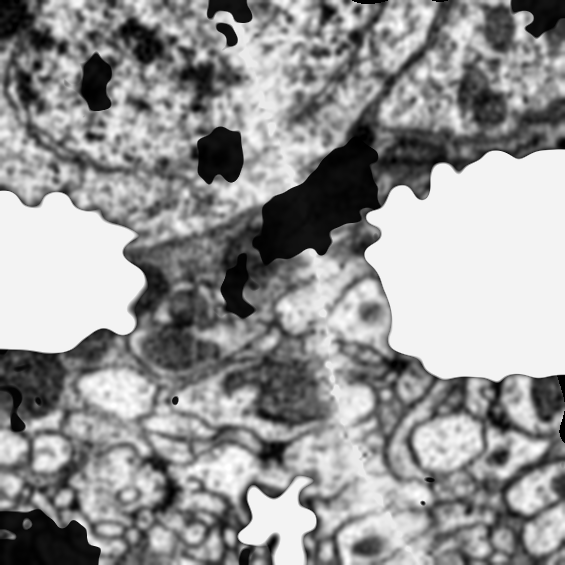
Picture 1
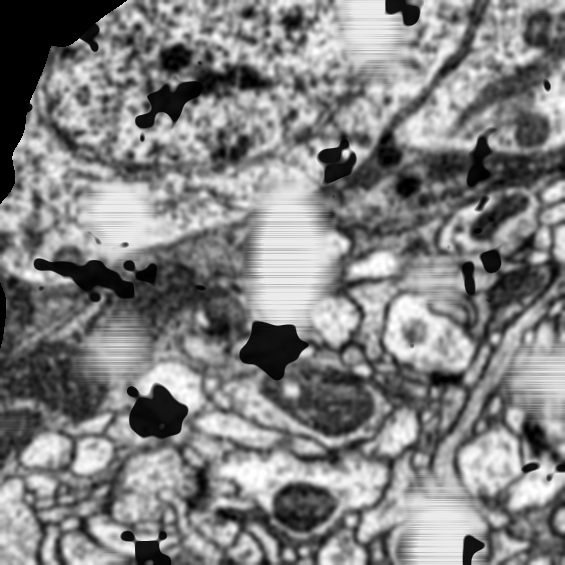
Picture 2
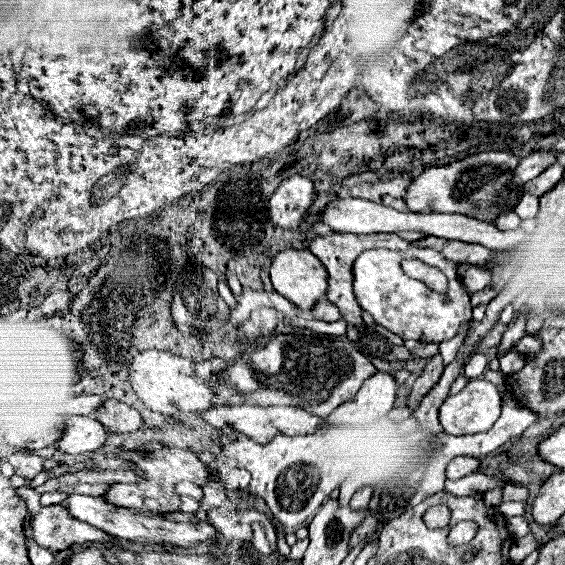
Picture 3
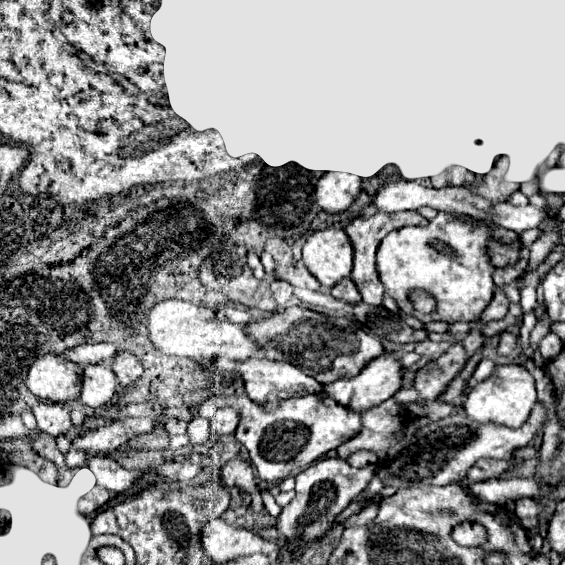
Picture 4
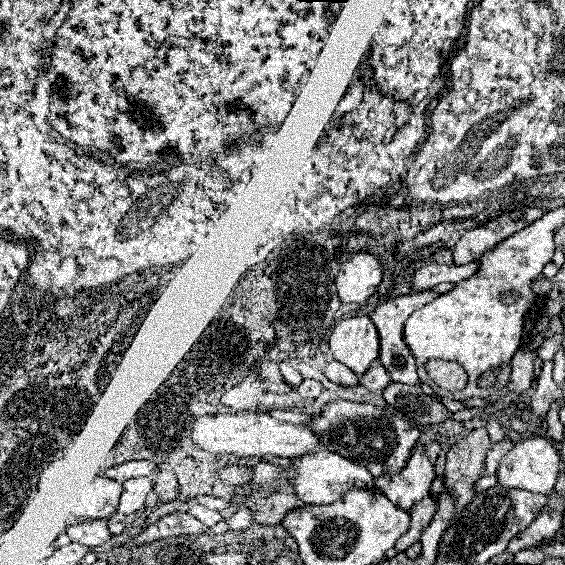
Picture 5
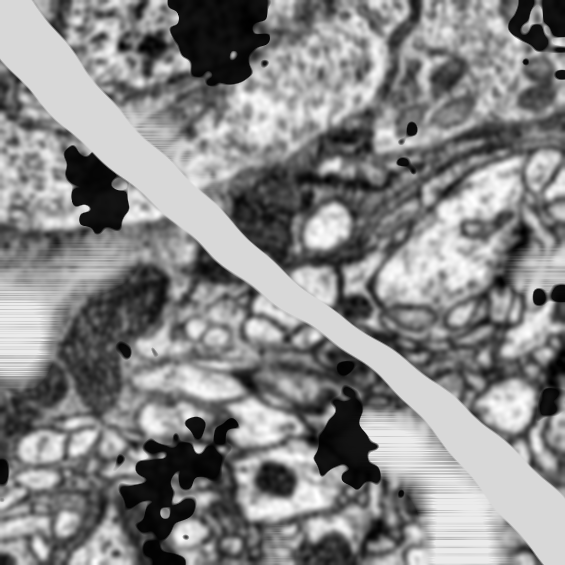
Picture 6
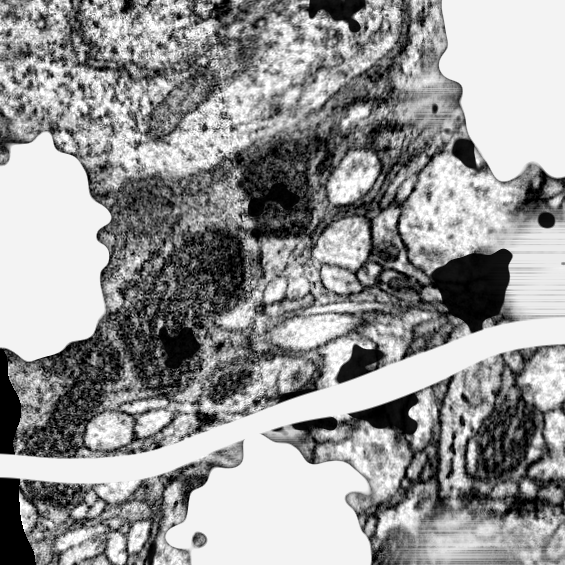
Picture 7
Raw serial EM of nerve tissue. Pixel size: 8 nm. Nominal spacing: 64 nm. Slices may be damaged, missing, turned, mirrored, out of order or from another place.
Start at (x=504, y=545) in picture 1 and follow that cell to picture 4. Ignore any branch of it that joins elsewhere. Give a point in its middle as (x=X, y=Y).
(x=525, y=507)

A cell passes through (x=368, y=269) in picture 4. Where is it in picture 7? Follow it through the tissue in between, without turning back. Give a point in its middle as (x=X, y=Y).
(x=390, y=253)

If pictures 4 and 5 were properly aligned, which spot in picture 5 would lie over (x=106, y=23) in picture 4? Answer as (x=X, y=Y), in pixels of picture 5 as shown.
(x=79, y=106)

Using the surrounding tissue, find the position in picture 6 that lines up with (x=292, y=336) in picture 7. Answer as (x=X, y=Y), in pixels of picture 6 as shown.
(x=203, y=384)

